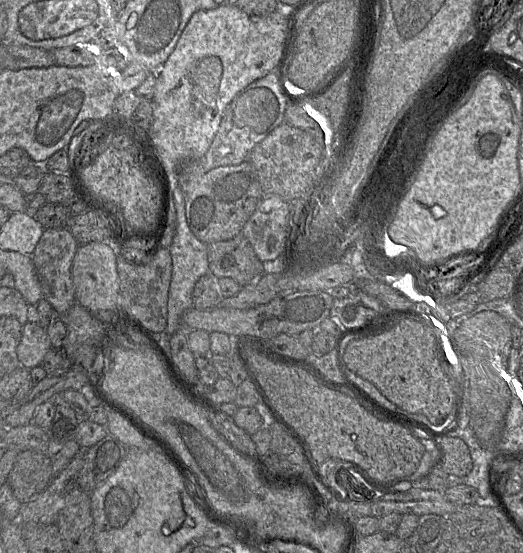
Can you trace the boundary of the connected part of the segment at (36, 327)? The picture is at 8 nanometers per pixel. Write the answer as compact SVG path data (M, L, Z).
M26 322L17 346L17 357L21 366L31 369L41 365L44 356L52 347L47 330L39 323Z

